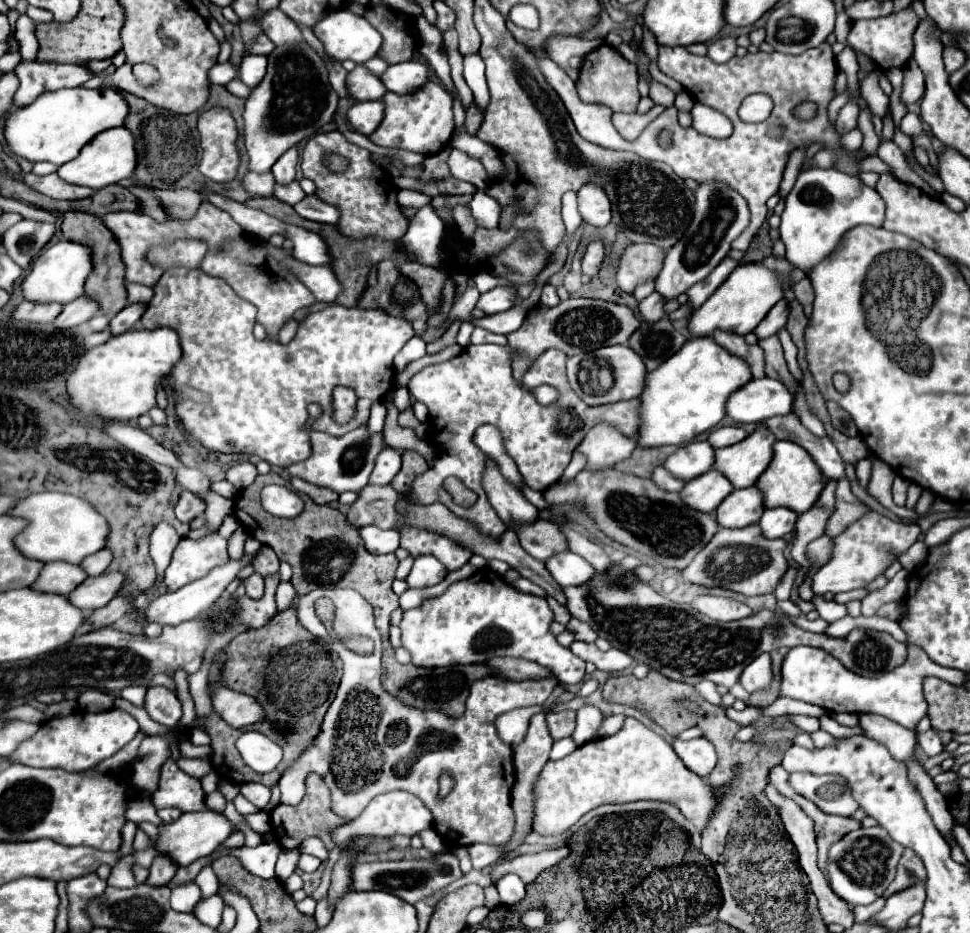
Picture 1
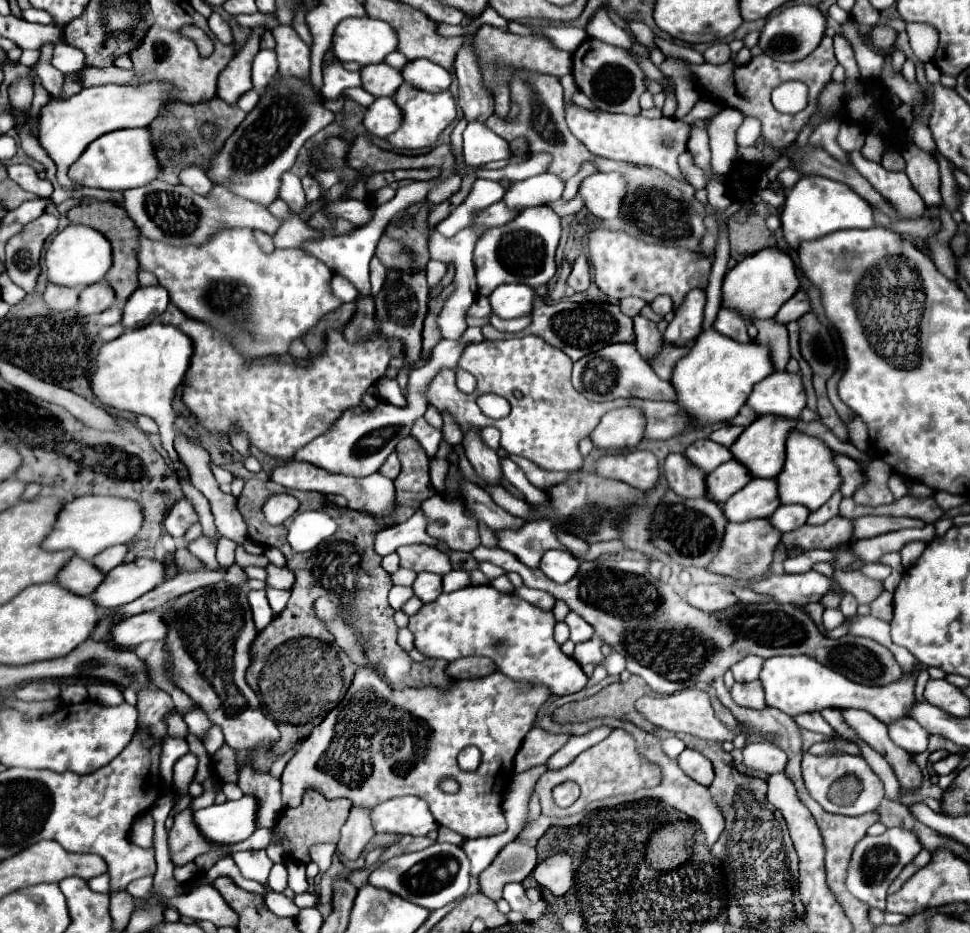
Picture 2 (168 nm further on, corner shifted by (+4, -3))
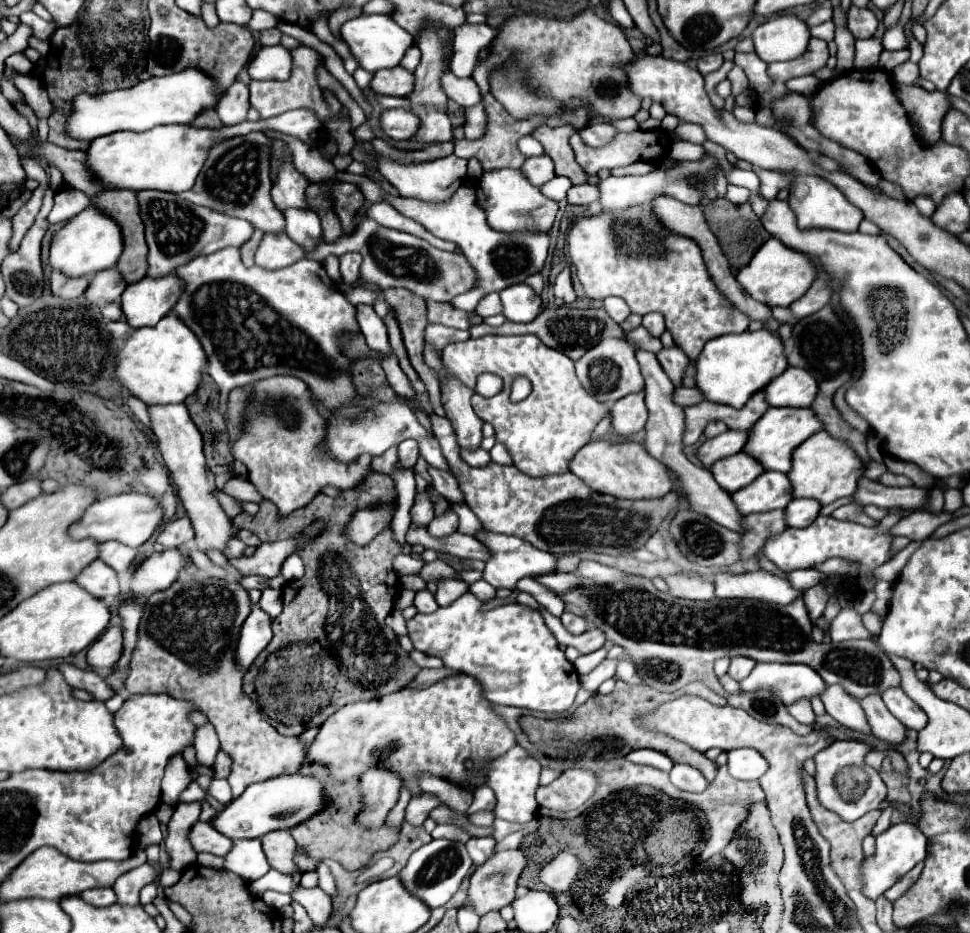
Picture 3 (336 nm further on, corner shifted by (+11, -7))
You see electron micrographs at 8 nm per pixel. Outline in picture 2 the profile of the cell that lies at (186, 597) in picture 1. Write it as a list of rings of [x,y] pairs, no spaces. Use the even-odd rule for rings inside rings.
[[[163,611],[139,613],[115,623],[111,635],[115,645],[131,649],[143,641],[165,639],[167,623],[163,623]]]

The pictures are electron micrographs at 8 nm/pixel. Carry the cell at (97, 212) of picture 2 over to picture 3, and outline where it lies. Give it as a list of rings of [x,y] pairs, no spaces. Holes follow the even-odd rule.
[[[106,191],[94,199],[94,203],[114,217],[124,231],[124,253],[116,269],[128,283],[136,283],[146,277],[148,271],[148,245],[144,239],[144,223],[140,219],[140,205],[136,203],[138,191]]]

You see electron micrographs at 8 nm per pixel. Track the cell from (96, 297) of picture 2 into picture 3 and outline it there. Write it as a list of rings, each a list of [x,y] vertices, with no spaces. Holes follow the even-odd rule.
[[[114,267],[108,271],[100,271],[94,275],[88,291],[84,293],[88,301],[98,303],[100,299],[106,301],[120,301],[122,291],[128,287],[128,283],[124,283],[124,279],[120,279],[120,271],[116,271]]]

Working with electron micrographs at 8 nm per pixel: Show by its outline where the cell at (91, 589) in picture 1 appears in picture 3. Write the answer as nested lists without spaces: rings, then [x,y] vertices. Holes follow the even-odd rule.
[[[176,549],[154,553],[132,575],[132,593],[138,597],[148,591],[154,593],[154,591],[168,589],[176,581],[178,573],[186,567],[186,563],[188,557],[184,557]]]

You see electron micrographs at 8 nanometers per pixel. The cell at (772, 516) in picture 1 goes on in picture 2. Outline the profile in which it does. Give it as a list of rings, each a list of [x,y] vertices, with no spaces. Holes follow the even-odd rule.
[[[781,505],[769,517],[769,523],[775,529],[779,529],[779,533],[787,533],[787,531],[795,531],[803,527],[807,521],[807,515],[809,515],[809,509],[801,505]]]

